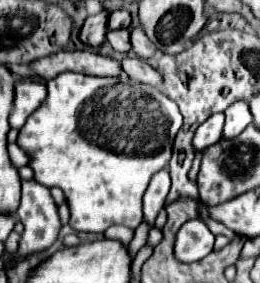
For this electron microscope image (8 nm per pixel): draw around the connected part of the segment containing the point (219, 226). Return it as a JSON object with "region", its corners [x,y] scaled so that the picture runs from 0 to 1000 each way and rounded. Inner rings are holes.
{"region":[[[777,717],[769,728],[769,770],[800,795],[808,816],[827,830],[865,830],[877,845],[892,848],[904,834],[885,809],[862,799],[854,788],[838,781],[823,781],[800,753],[796,724]]]}

